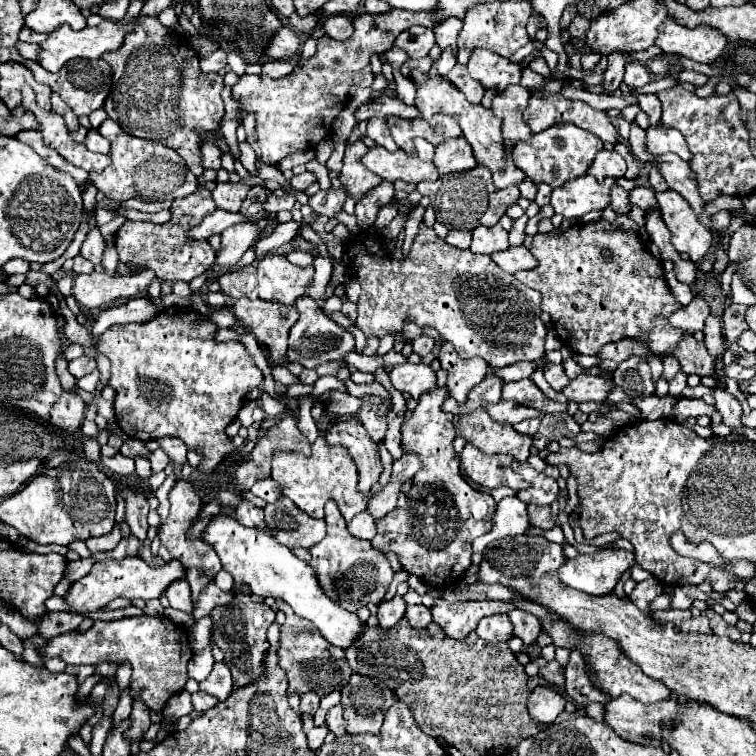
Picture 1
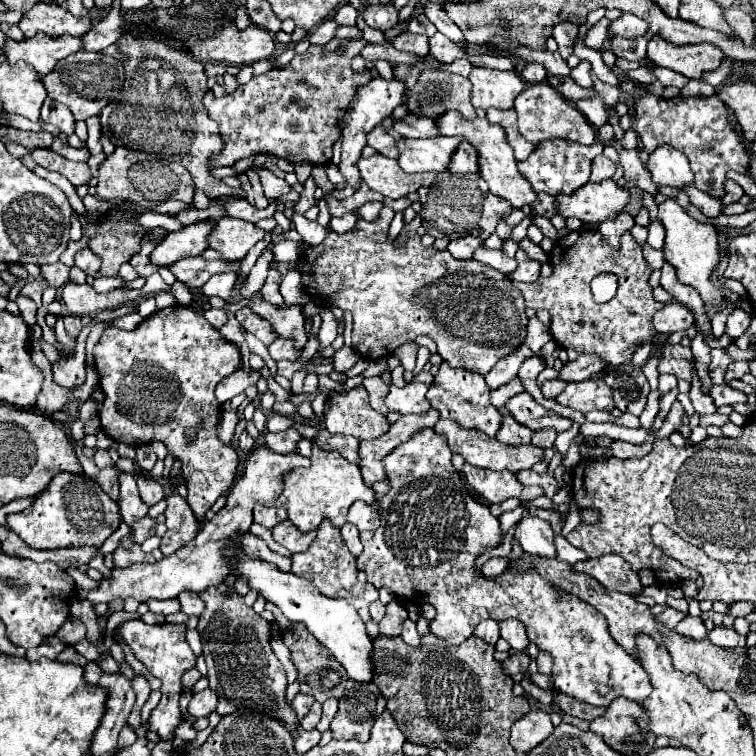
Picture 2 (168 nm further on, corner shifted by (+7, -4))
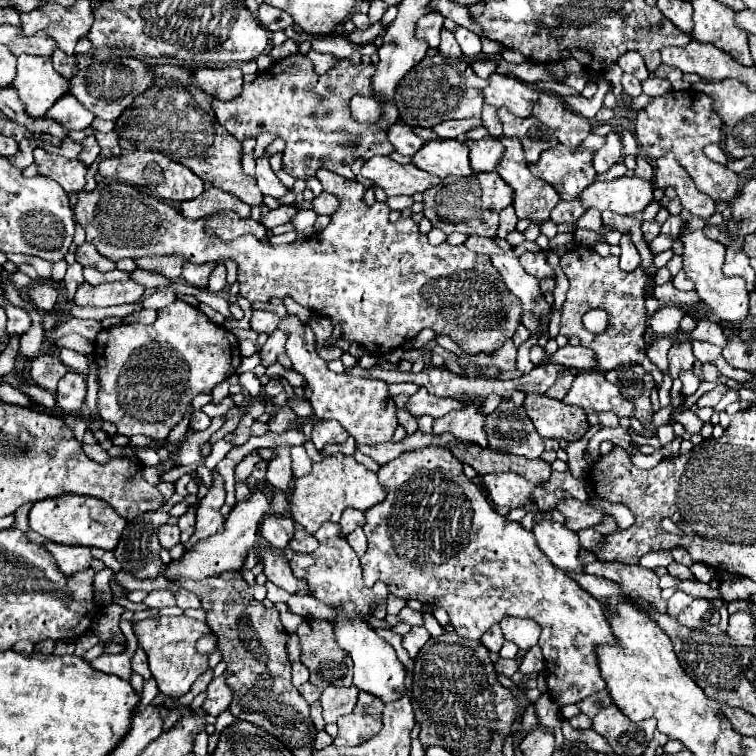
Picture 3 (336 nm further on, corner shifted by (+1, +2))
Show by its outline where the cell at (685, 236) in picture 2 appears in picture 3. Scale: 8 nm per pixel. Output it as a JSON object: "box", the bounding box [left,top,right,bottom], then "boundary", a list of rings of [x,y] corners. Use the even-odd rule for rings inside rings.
{"box":[681,231,749,325],"boundary":[[[685,231],[681,241],[685,245],[683,271],[695,283],[695,291],[699,293],[701,301],[707,303],[709,309],[723,321],[731,321],[735,325],[747,321],[747,315],[749,315],[749,291],[745,287],[745,281],[735,279],[735,277],[725,277],[723,271],[721,271],[723,259],[725,259],[725,245],[707,239],[703,233],[691,233],[691,231]]]}

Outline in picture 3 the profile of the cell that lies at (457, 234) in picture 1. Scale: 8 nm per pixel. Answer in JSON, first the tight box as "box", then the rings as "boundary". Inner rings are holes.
{"box":[465,235,501,255],"boundary":[[[471,235],[467,241],[465,241],[465,247],[475,251],[475,253],[483,253],[483,255],[501,255],[501,247],[495,243],[495,239],[489,239],[489,237],[481,237],[481,235]]]}

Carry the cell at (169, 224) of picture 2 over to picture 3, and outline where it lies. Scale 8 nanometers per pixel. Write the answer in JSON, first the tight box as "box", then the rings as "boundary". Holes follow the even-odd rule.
{"box":[207,211,267,241],"boundary":[[[227,211],[225,215],[213,215],[207,217],[207,223],[211,225],[211,229],[225,241],[229,239],[237,239],[245,233],[255,235],[257,239],[265,239],[267,237],[267,229],[265,225],[261,225],[259,221],[253,221],[251,217],[239,217],[231,211]]]}

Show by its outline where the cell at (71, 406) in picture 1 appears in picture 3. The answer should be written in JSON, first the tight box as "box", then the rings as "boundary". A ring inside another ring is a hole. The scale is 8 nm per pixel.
{"box":[31,355,67,393],"boundary":[[[39,355],[31,361],[31,379],[51,393],[57,391],[57,383],[65,371],[67,367],[55,355]]]}

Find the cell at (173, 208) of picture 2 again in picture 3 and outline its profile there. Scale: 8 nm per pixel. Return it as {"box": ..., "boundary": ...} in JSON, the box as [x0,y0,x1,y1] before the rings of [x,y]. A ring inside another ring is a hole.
{"box":[181,187,251,219],"boundary":[[[211,187],[207,191],[203,191],[197,199],[193,201],[183,201],[181,203],[181,211],[185,217],[189,219],[199,219],[199,217],[209,217],[213,213],[219,213],[223,209],[231,209],[237,215],[249,217],[251,207],[247,207],[243,201],[239,201],[237,197],[233,197],[231,193],[225,193],[217,187]]]}

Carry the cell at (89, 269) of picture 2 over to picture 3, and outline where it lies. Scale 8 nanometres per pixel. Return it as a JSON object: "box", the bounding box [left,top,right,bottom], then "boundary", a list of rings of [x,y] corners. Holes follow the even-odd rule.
{"box":[75,243,115,271],"boundary":[[[83,243],[81,247],[77,247],[75,259],[77,259],[77,263],[81,263],[83,267],[89,265],[89,267],[95,267],[95,269],[99,269],[99,271],[113,271],[113,269],[115,269],[115,263],[109,261],[107,257],[103,257],[103,255],[99,255],[97,249],[95,249],[91,243]]]}

